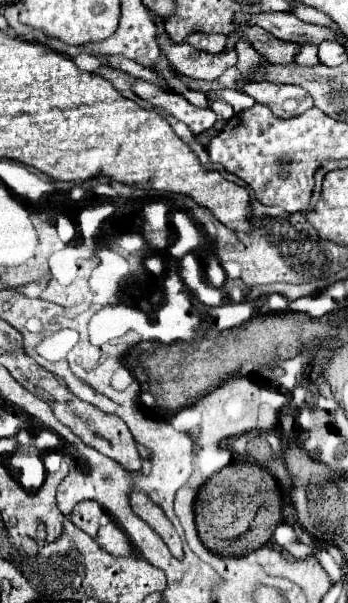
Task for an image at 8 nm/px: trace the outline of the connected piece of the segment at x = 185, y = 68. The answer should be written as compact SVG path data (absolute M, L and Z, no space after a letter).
M153 16L153 18L161 30L159 46L167 54L171 68L177 74L195 78L195 80L217 80L227 68L237 64L235 50L227 50L221 54L209 54L209 52L199 52L185 42L181 42L181 44L171 42L171 38L167 38L167 34L163 30L163 18L159 18L159 16Z

